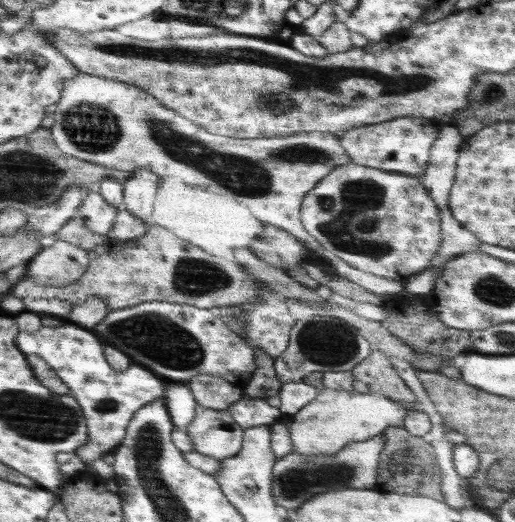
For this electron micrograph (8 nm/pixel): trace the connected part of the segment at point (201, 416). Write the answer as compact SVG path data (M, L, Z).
M196 404L196 414L184 429L194 445L194 451L214 459L235 456L243 442L243 429L228 410L218 410Z

